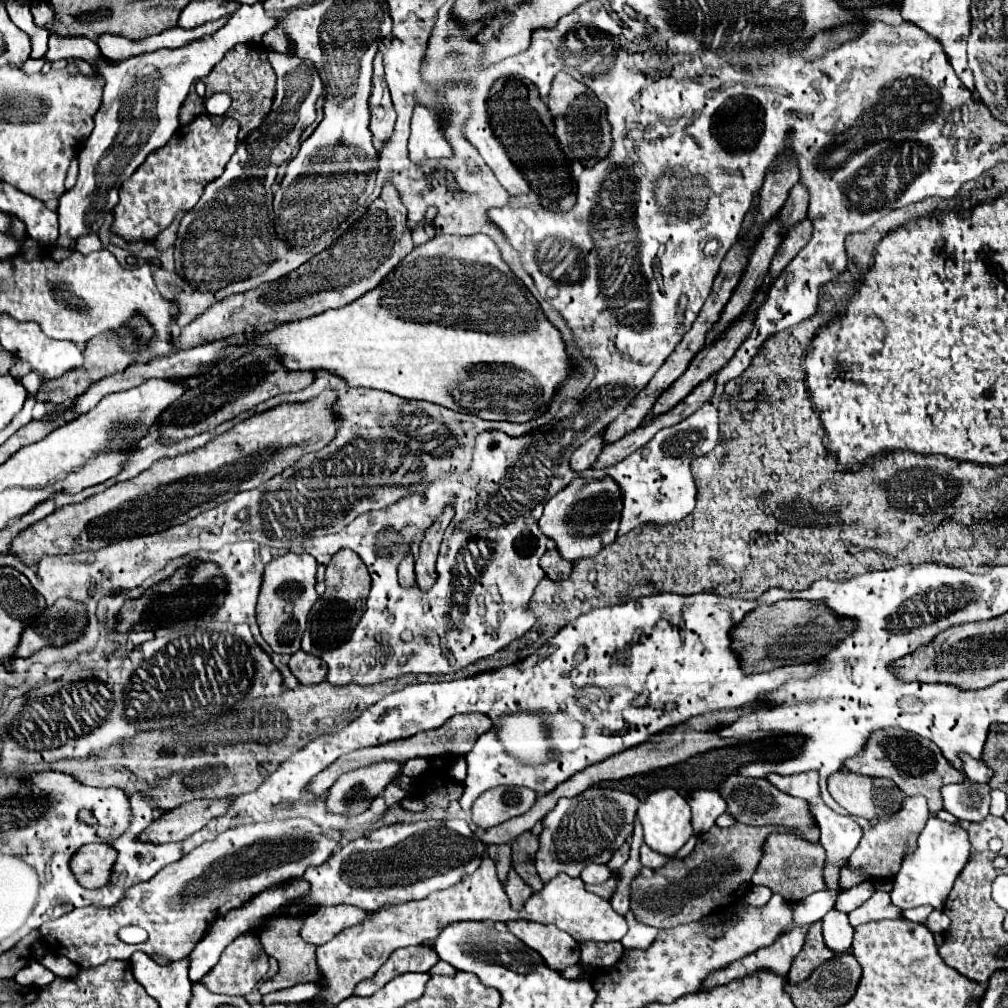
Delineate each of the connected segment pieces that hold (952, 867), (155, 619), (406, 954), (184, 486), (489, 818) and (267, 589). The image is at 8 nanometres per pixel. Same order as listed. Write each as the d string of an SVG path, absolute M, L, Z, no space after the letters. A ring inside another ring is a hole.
M930 817L916 841L916 849L912 853L904 853L904 863L900 867L900 873L896 873L894 877L894 889L890 893L892 903L902 911L920 905L932 905L934 909L942 909L968 857L970 839L966 829L954 823L946 823L938 817Z
M194 561L192 565L180 567L170 579L148 589L140 599L128 599L118 615L116 631L128 633L138 627L148 627L148 629L164 627L164 629L168 629L176 621L180 625L190 625L192 621L206 619L208 615L214 615L216 607L222 603L224 589L226 589L226 583L220 577L220 569L214 563Z
M424 945L396 949L372 979L366 979L366 981L356 985L354 993L356 995L372 995L378 989L382 989L390 979L394 979L402 973L408 973L408 971L426 973L436 961L438 961L436 953L430 947L424 947Z
M322 391L318 397L312 397L302 403L280 403L264 413L256 413L238 425L234 425L230 431L214 437L208 441L204 447L188 451L184 455L176 457L166 457L158 459L150 469L144 473L136 475L130 481L116 483L104 493L92 495L86 501L78 505L64 505L56 509L52 515L46 519L30 525L26 531L22 531L18 537L12 541L12 553L20 557L22 563L28 567L36 567L40 557L44 555L64 555L64 553L76 553L78 549L90 551L90 549L102 549L110 545L112 541L128 539L128 537L138 537L138 535L152 535L160 533L164 529L170 529L174 525L184 523L184 517L196 517L198 511L208 507L208 499L212 497L222 497L226 493L240 493L248 491L252 487L258 487L260 483L268 481L270 477L282 473L284 469L292 467L302 455L320 451L326 447L334 437L338 429L338 415L332 411L332 405L336 403L338 393L336 391Z
M494 787L482 793L472 805L472 821L482 827L500 825L526 813L536 801L536 793L526 787Z
M286 553L278 559L272 559L266 565L264 577L262 577L262 587L260 587L260 597L256 603L256 619L258 619L258 627L260 627L264 641L272 647L274 653L292 655L300 649L300 639L302 639L302 633L306 629L308 613L310 613L312 605L318 601L318 593L314 591L314 585L316 585L316 559L312 555Z

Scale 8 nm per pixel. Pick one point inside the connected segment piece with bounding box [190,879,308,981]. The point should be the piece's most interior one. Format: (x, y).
(202, 959)

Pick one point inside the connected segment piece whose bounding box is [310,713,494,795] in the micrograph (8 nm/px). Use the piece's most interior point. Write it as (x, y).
(460, 733)

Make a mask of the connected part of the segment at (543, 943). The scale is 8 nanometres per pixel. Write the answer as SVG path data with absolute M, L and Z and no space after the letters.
M508 921L506 925L508 931L520 933L518 937L538 951L550 969L564 971L580 959L578 943L562 929L556 929L556 925L540 925L532 921Z

